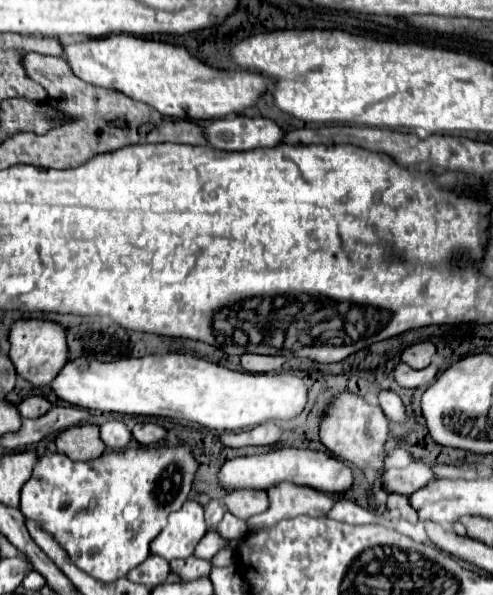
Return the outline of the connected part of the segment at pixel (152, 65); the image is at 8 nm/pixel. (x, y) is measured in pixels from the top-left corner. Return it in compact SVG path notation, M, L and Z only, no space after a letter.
M110 35L66 45L64 57L72 73L96 87L120 91L126 97L146 103L172 119L216 121L230 113L252 107L268 87L268 77L242 69L218 71L194 59L184 47L142 39L134 35Z

